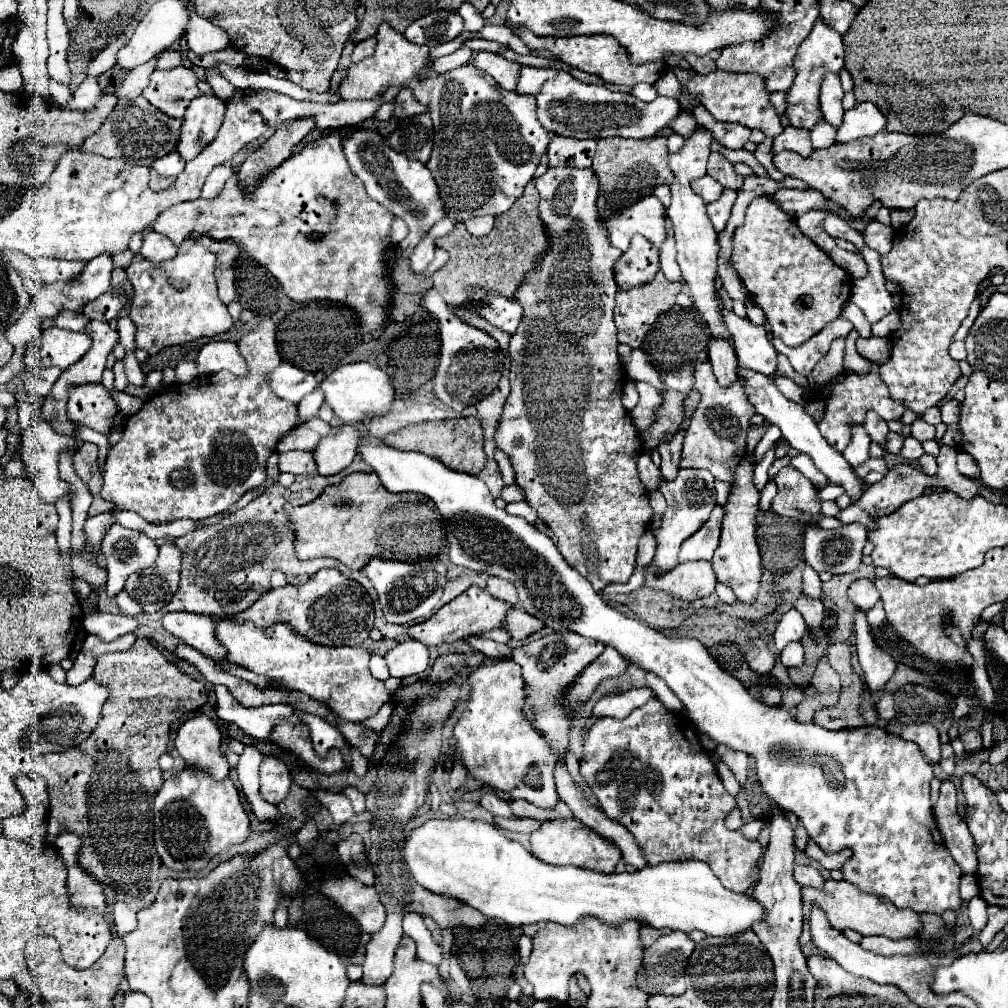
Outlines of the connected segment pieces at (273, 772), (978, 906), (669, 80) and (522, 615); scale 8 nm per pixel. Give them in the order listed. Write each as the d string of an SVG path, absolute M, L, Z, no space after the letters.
M265 756L261 762L261 788L259 794L269 804L279 804L291 786L293 778L283 760L275 756Z
M975 896L969 902L969 920L973 926L973 936L977 936L981 928L987 924L987 902L981 896Z
M667 72L655 82L655 88L657 88L657 94L663 94L663 96L675 96L675 92L679 90L679 84L675 84L675 76L667 76Z
M511 608L511 612L505 618L505 630L515 638L515 640L523 640L529 634L537 632L543 628L541 620L535 620L535 616L527 614L523 608Z

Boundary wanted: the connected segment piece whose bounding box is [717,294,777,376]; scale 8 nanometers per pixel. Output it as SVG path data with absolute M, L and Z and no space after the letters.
M719 294L717 300L719 300L719 312L723 316L723 322L733 336L739 366L751 368L765 376L773 374L777 366L777 350L767 338L765 328L751 324L747 318L739 318L735 312L729 312Z

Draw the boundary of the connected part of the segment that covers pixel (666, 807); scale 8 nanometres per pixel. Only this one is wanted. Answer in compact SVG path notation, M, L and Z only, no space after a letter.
M657 696L649 698L647 704L635 708L627 718L599 718L589 728L587 740L583 744L581 776L591 786L597 796L601 810L623 824L637 840L639 848L649 866L675 860L701 860L707 862L713 874L721 880L725 888L733 892L745 892L753 882L757 882L757 858L761 856L761 844L743 838L739 832L725 828L725 816L737 806L735 796L731 796L715 770L711 756L703 750L701 742L689 742L679 726L679 718L673 716L659 702Z

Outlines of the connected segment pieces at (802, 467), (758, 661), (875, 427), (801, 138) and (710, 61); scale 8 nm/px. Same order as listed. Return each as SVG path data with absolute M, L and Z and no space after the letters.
M797 454L795 458L791 458L791 464L793 464L799 472L803 472L803 474L813 482L815 488L825 488L825 486L829 484L827 478L815 468L813 460L811 460L807 454Z
M760 638L750 639L752 646L755 646L759 650L759 654L757 654L756 658L751 660L751 668L755 670L755 672L759 672L759 674L767 674L767 672L771 672L771 668L775 666L775 654L771 654L769 650L767 650L764 642L760 640Z
M867 412L867 420L865 420L865 430L871 436L871 440L875 444L879 444L881 448L887 442L887 434L889 434L889 426L887 422L877 414L877 412Z
M787 126L785 132L779 134L779 136L773 140L771 154L779 154L779 152L783 152L783 150L793 150L793 152L799 152L799 154L811 154L813 148L811 148L809 130Z
M711 52L711 56L689 56L687 62L689 66L697 72L697 74L711 74L717 66L715 66L715 60L719 58L719 52Z

